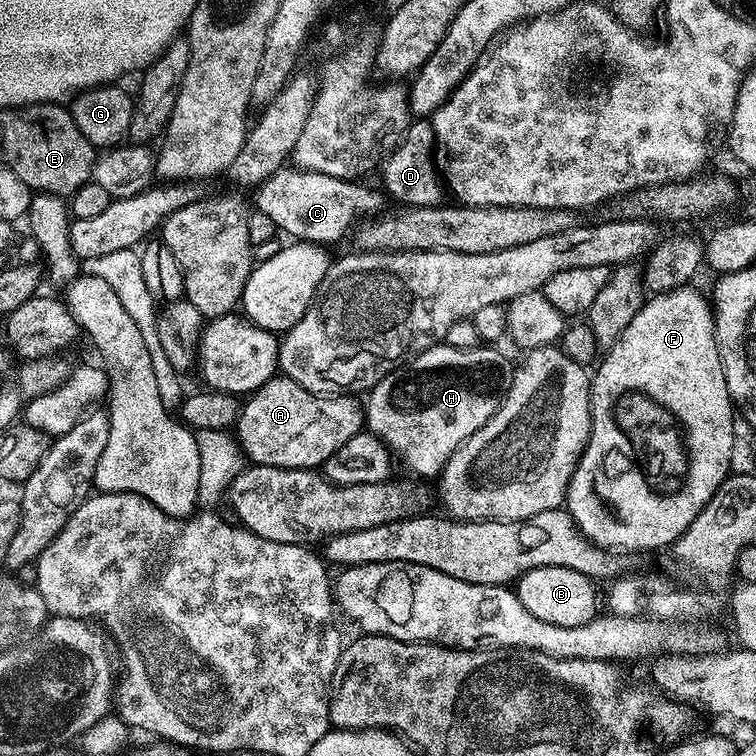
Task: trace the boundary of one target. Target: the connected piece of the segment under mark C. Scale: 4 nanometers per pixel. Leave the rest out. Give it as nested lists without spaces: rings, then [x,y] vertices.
[[[285,166],[279,168],[266,182],[255,189],[256,204],[255,207],[262,214],[266,214],[275,222],[277,229],[281,233],[285,232],[288,238],[296,242],[307,242],[309,244],[318,244],[329,246],[335,240],[340,240],[348,232],[348,227],[355,220],[360,220],[363,216],[375,217],[380,207],[383,206],[386,196],[383,191],[375,192],[372,188],[367,188],[364,182],[354,180],[343,180],[334,178],[330,174],[318,174],[317,172],[305,172],[303,168],[295,166]]]

